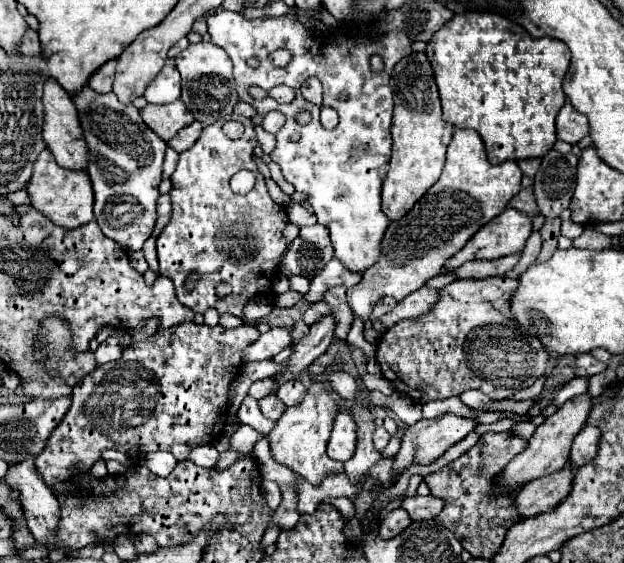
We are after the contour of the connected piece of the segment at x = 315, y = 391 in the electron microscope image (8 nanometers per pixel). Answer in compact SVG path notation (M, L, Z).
M313 383L303 403L297 407L287 407L283 417L277 421L277 425L269 433L267 439L269 439L273 459L289 467L291 471L301 475L309 483L321 483L325 475L339 475L343 471L343 463L329 459L325 453L335 415L337 415L337 405L333 401L333 395L327 383Z

